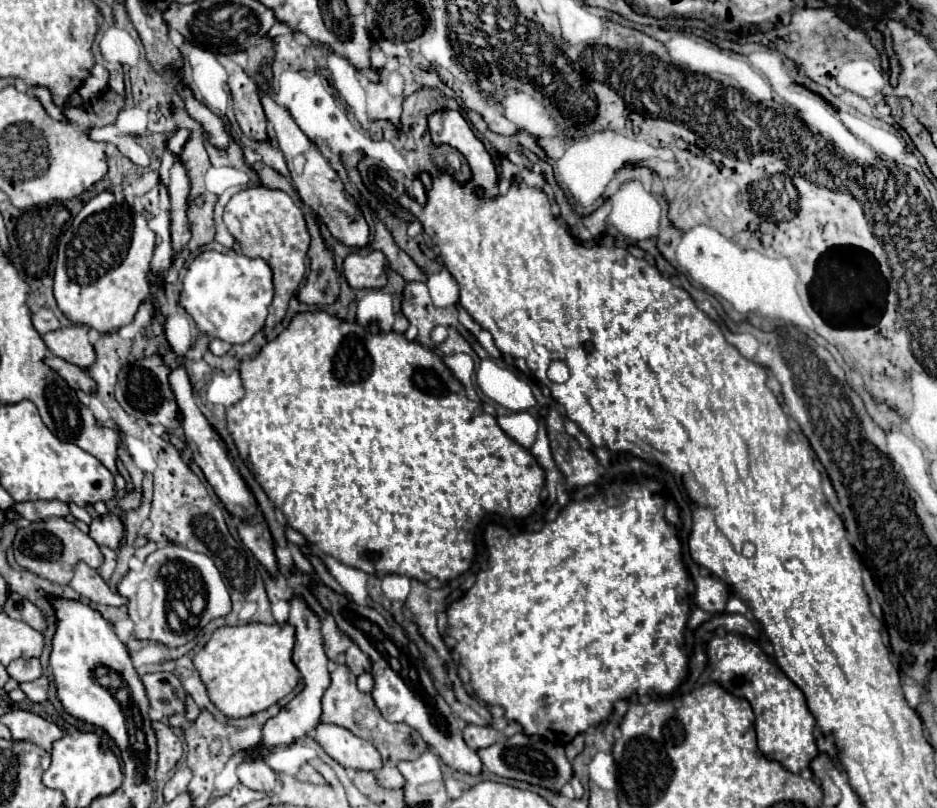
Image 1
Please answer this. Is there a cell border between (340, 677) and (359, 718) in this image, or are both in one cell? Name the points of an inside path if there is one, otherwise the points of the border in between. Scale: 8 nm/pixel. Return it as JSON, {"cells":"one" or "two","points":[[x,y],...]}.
{"cells":"one","points":[[356,696]]}

